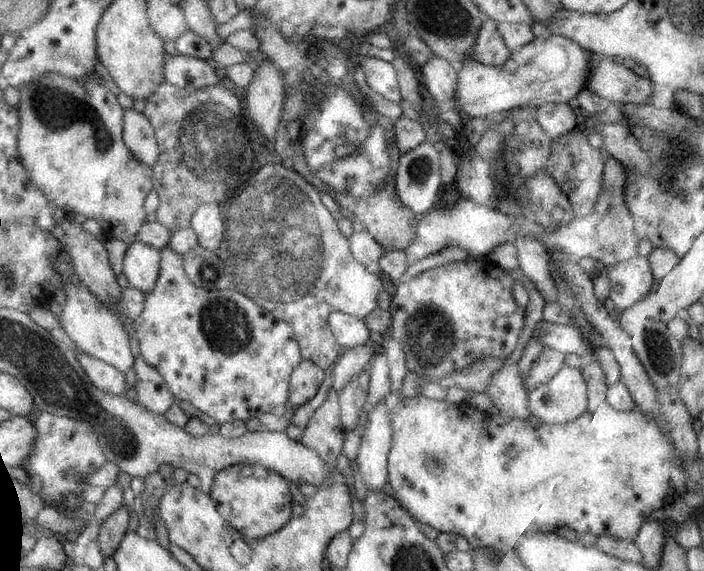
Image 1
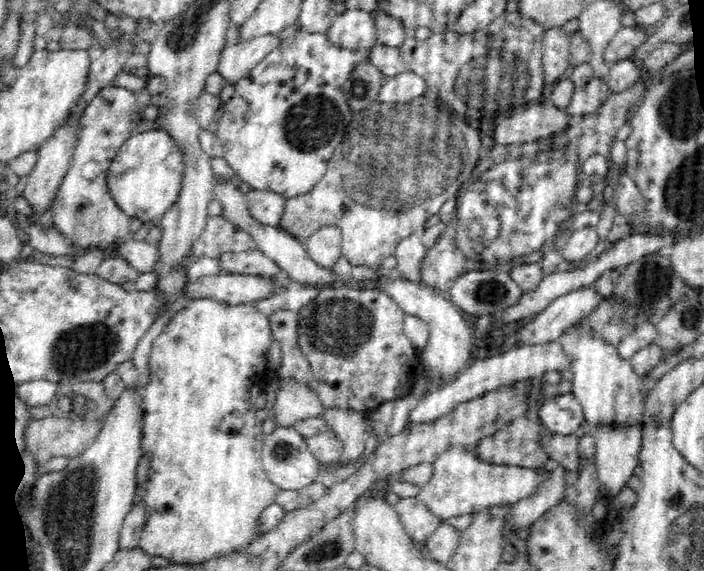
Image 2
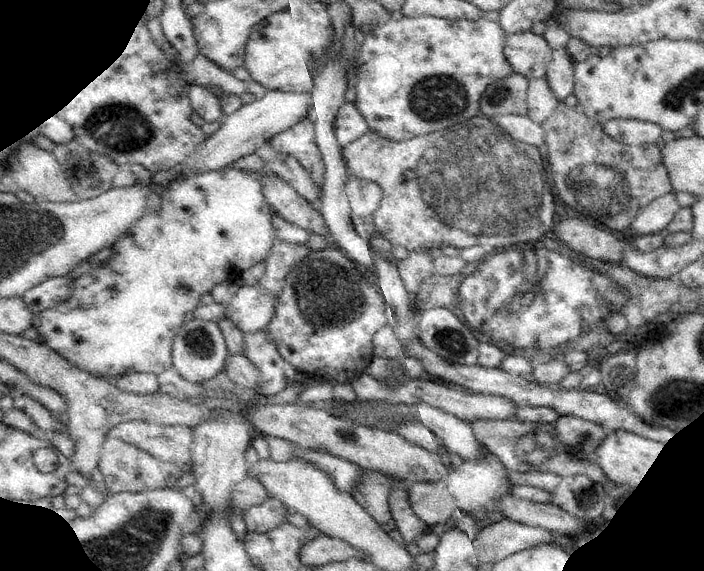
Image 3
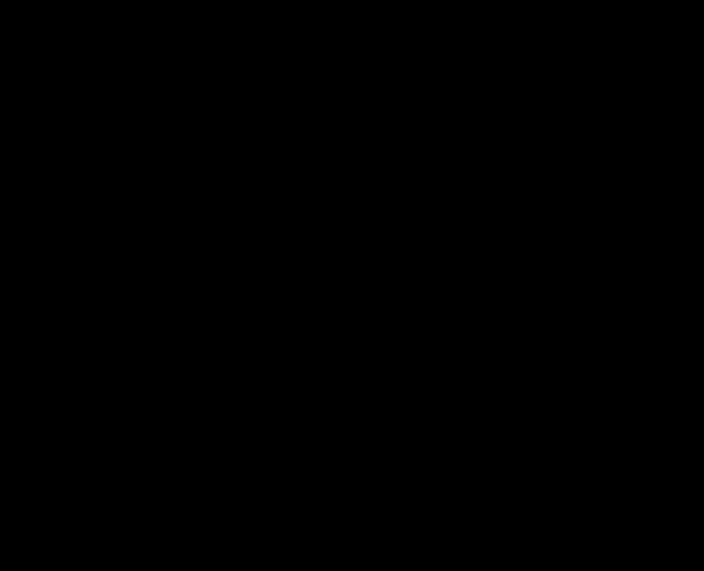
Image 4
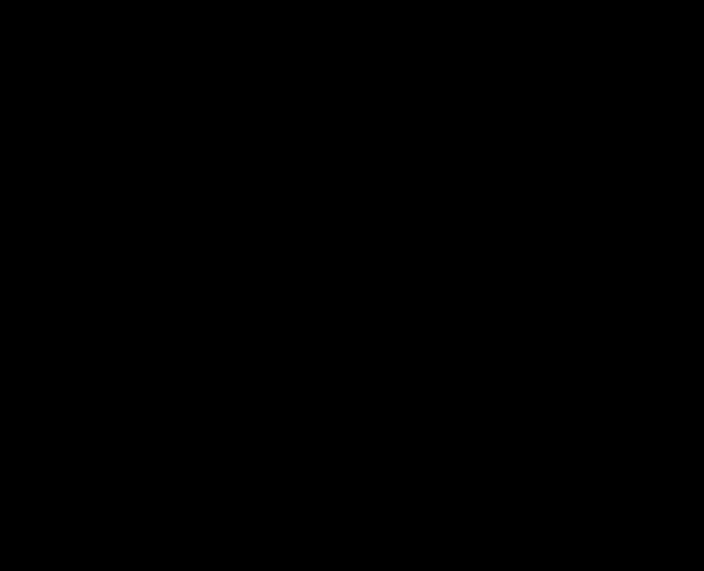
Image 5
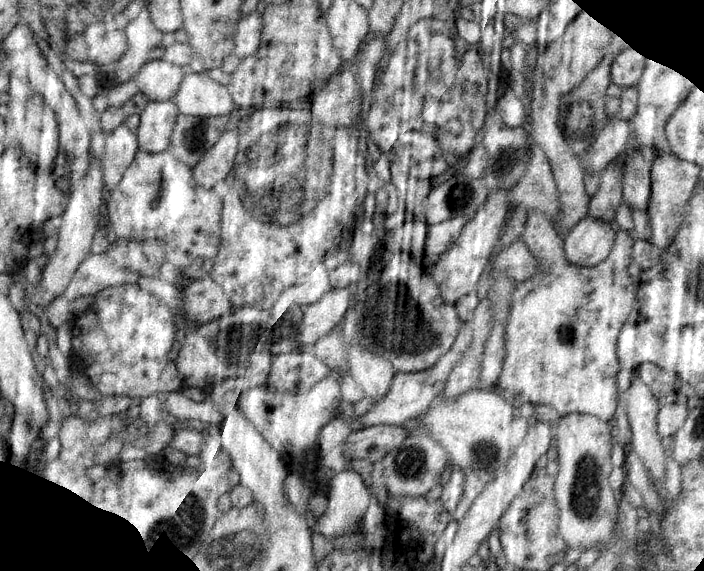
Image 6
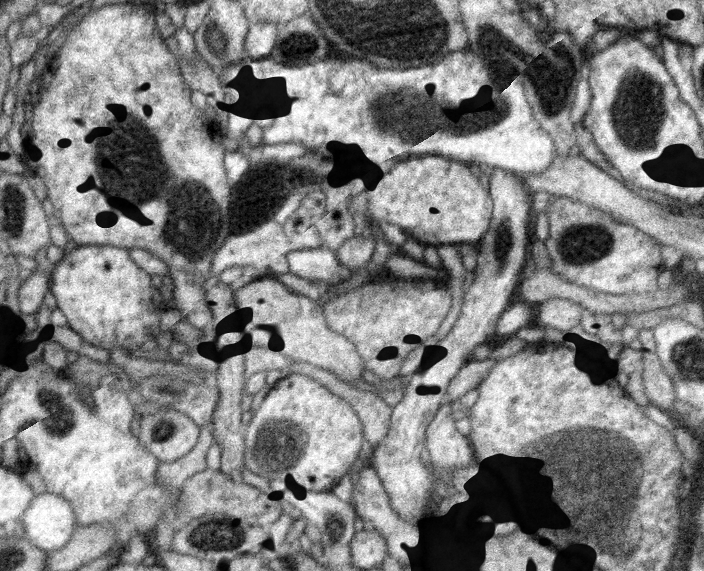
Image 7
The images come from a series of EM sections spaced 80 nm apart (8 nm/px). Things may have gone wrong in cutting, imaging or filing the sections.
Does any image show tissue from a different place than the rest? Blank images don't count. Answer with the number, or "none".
7

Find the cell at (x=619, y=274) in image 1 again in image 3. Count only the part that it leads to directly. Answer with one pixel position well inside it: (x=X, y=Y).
(x=247, y=492)

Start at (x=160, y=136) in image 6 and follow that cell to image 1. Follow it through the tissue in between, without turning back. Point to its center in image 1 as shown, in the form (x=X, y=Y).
(x=143, y=263)

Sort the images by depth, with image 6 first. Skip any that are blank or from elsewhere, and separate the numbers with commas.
6, 3, 2, 1

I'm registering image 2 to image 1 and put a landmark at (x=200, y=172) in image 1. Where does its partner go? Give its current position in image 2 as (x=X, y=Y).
(x=461, y=72)

